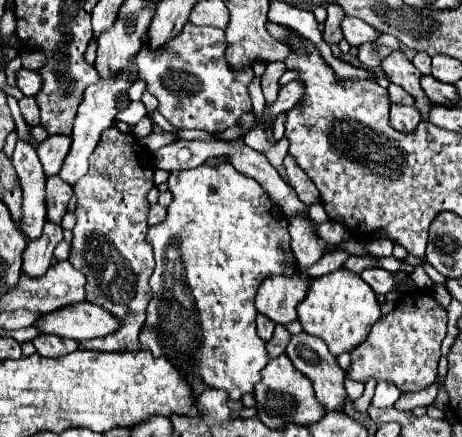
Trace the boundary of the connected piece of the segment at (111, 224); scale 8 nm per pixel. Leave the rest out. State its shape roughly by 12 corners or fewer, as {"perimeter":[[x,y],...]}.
{"perimeter":[[109,127],[73,185],[69,261],[121,325],[83,351],[139,351],[155,267],[153,159]]}

